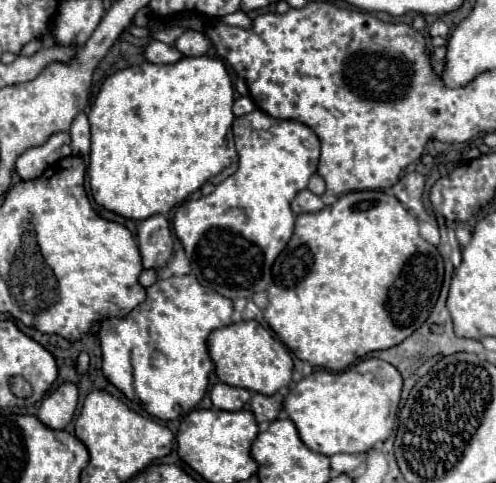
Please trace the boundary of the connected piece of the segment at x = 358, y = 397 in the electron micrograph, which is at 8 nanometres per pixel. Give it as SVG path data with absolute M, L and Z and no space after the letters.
M368 357L340 373L318 369L304 377L292 385L284 409L308 449L328 457L336 453L366 453L390 437L396 423L402 383L394 365Z

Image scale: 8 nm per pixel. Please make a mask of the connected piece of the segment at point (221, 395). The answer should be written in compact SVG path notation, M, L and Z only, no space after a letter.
M216 383L214 389L210 391L210 399L212 399L216 409L240 411L248 403L250 393L246 389L240 389L240 387L230 387L226 383Z

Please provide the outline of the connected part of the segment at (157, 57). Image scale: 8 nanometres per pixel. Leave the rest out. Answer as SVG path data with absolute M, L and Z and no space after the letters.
M152 41L148 47L146 47L146 59L150 63L166 63L166 65L172 65L176 61L180 61L184 55L172 47L172 45L166 45L162 41Z

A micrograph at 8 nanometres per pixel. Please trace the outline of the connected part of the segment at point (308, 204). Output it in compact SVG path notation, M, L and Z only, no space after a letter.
M308 189L300 191L300 193L294 197L294 201L292 201L292 211L294 211L296 215L308 213L308 211L320 211L322 207L324 207L322 199L320 199L318 195L314 195L312 191L308 191Z

